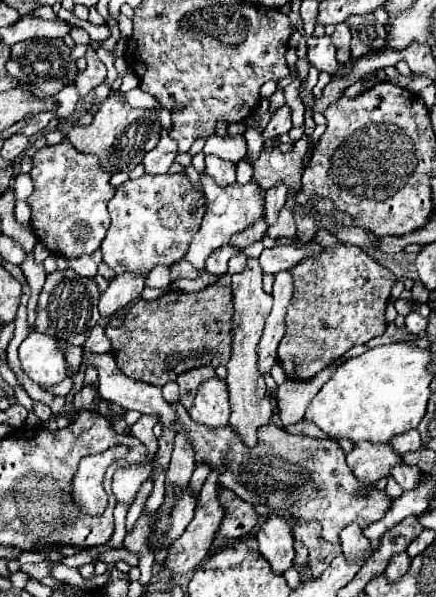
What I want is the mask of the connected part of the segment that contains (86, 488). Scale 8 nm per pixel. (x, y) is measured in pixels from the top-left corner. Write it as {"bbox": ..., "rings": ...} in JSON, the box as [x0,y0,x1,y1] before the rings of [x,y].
{"bbox":[73,445,129,515],"rings":[[[115,445],[101,455],[91,455],[81,459],[79,469],[73,479],[75,501],[83,507],[83,513],[99,515],[107,507],[107,493],[103,489],[103,477],[111,463],[119,463],[127,457],[129,447]]]}

